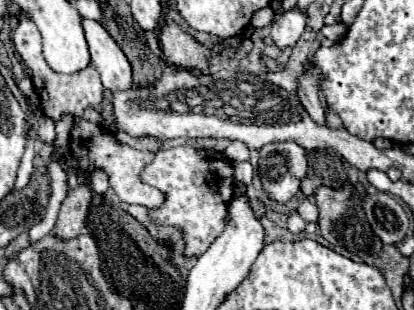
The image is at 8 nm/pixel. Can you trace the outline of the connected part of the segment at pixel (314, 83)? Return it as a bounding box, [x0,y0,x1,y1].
[298,63,324,125]

